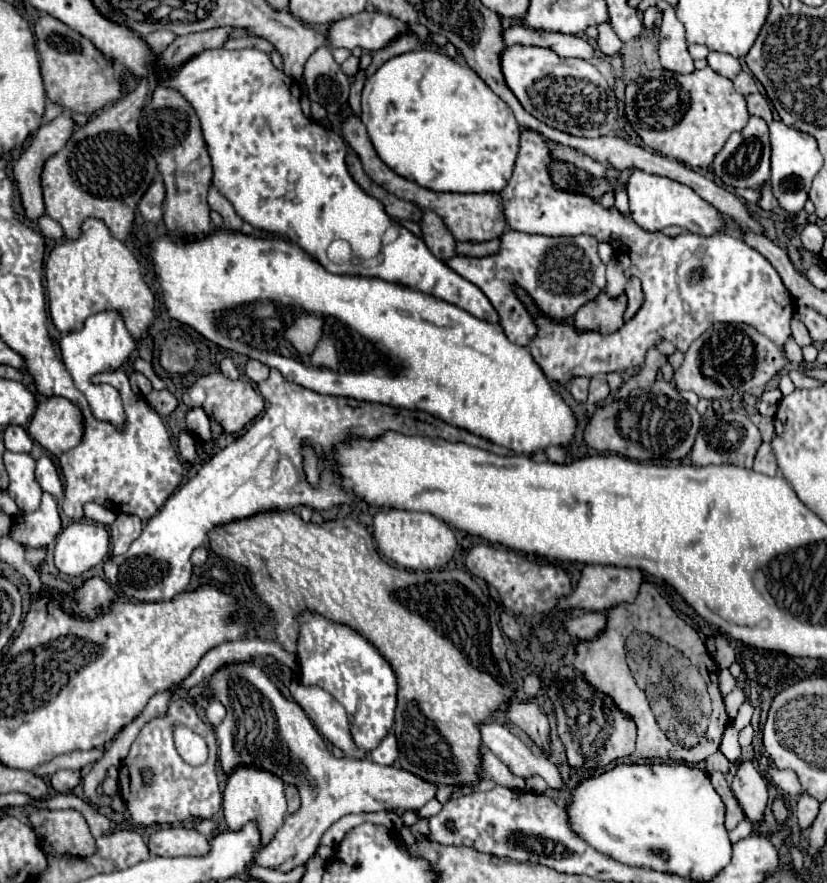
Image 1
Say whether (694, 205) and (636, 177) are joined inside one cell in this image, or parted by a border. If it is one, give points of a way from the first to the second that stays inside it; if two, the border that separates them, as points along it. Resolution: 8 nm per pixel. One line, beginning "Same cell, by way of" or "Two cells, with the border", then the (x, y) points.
Same cell, by way of (688, 203)

